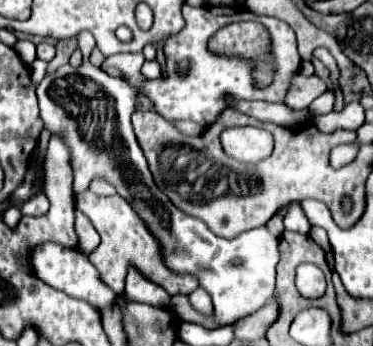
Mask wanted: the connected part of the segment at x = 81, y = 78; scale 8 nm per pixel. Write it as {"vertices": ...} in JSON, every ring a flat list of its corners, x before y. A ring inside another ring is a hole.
{"vertices":[[87,57,81,69,63,65,55,73,45,75,45,79,37,85,37,99,45,127,51,133,59,131,61,135,67,135,67,143,71,143,75,167,73,191,83,193,93,177,105,177,113,183,117,193,131,203,151,233,159,239,167,267,179,273,197,275,201,287,211,293,215,305,212,315,199,313,191,303,170,303,178,318,183,322,197,323,205,329,237,323,239,319,259,311,275,295,275,265,280,260,279,239,273,237,267,227,259,227,229,241,209,231,201,219,177,209,155,185,143,151,135,139,131,127,135,95,135,89,127,81,109,77,101,69,95,69]]}

